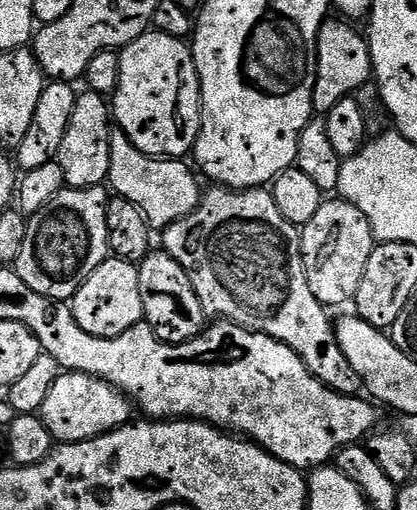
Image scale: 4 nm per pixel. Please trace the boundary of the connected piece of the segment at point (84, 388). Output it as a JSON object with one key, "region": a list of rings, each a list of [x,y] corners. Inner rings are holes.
{"region":[[[64,371],[56,379],[56,383],[52,383],[52,391],[48,399],[44,399],[40,416],[55,442],[69,443],[102,437],[119,429],[121,425],[131,424],[130,409],[132,410],[130,398],[116,386],[87,373]]]}

